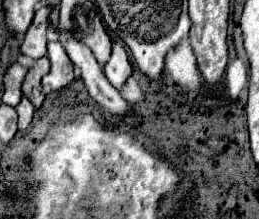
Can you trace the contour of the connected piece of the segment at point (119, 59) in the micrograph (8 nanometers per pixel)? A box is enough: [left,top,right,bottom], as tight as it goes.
[104,39,132,89]

